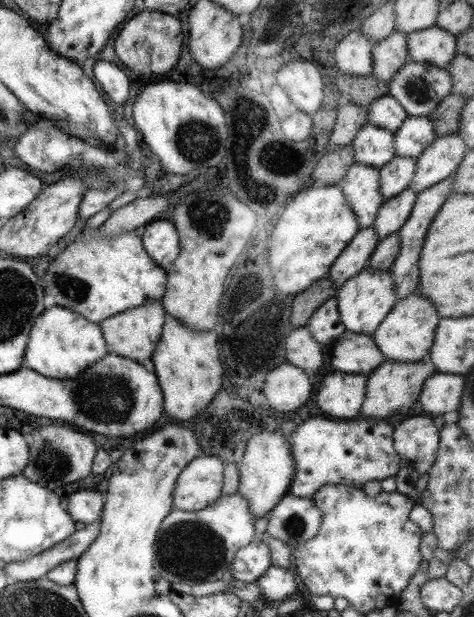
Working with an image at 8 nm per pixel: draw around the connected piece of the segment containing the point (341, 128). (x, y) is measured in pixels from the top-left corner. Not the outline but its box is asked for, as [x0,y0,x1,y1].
[327,102,367,152]

